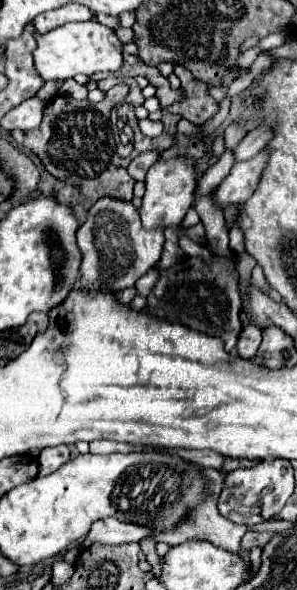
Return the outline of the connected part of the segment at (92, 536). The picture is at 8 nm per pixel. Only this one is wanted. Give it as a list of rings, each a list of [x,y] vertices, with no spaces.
[[[100,519],[92,525],[90,533],[82,541],[82,547],[90,547],[94,543],[110,543],[110,545],[122,545],[130,541],[142,541],[150,537],[152,531],[148,527],[122,523],[118,519]]]

